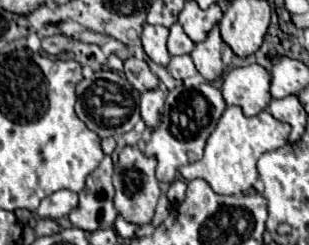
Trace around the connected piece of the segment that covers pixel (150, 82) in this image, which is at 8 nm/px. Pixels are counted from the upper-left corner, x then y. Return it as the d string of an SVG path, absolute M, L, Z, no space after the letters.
M129 57L125 61L125 77L127 81L137 89L137 91L149 91L149 89L155 89L159 85L159 79L151 73L149 65L141 59L135 59L135 57Z

